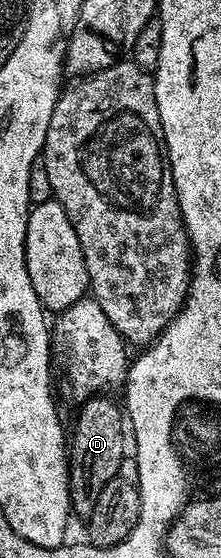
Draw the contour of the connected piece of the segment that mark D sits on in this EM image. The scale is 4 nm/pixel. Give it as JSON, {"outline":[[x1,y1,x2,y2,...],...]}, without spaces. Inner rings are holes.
{"outline":[[94,395,92,398,86,399,80,406,82,406,77,414,77,420,75,422,75,426,73,428,73,436,72,432,69,438,69,445,67,448,67,471,68,471,68,481,67,485,69,487,69,503,70,503,70,511,77,517,81,517,81,520,87,520,91,514,93,508,95,508,95,502,99,498,99,493,103,490,105,484,110,479,118,477,118,474,122,471,120,470,121,464,123,462,123,458,125,456,125,438,127,442,127,436,125,433,125,417,122,410,122,407,117,403,117,405,109,398,108,395]]}

